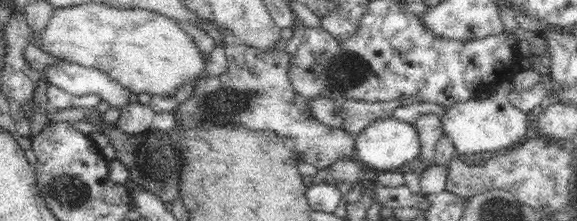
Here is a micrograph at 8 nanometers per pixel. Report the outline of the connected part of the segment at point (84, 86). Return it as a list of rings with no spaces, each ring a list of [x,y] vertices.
[[[65,62],[46,67],[41,76],[74,96],[94,95],[106,101],[109,108],[121,109],[129,103],[132,91],[92,67]]]

